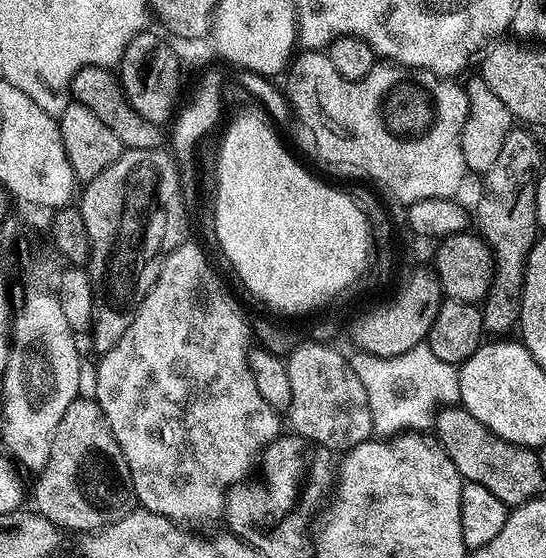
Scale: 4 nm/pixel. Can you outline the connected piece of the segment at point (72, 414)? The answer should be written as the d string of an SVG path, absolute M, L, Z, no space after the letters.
M78 398L67 406L59 426L55 426L49 457L36 480L36 511L62 530L96 534L138 507L123 450L119 450L119 442L115 442L115 434L111 434L111 426L93 398Z

